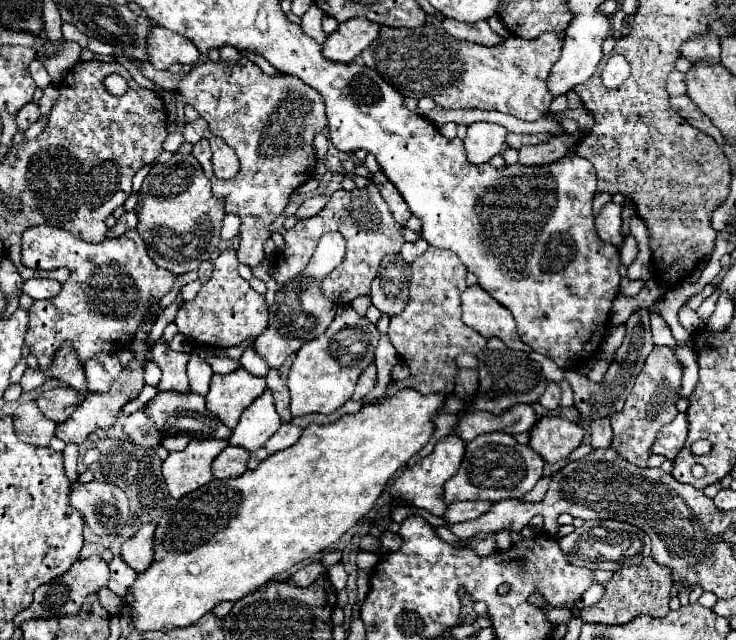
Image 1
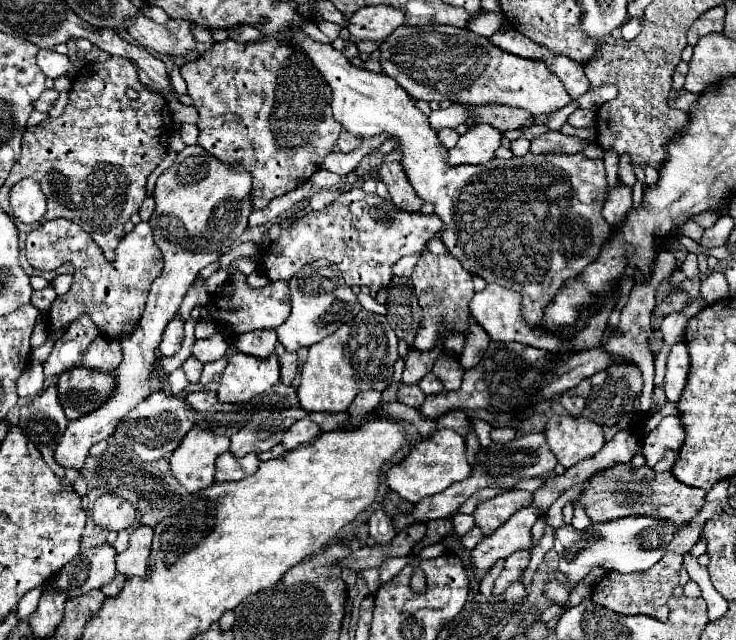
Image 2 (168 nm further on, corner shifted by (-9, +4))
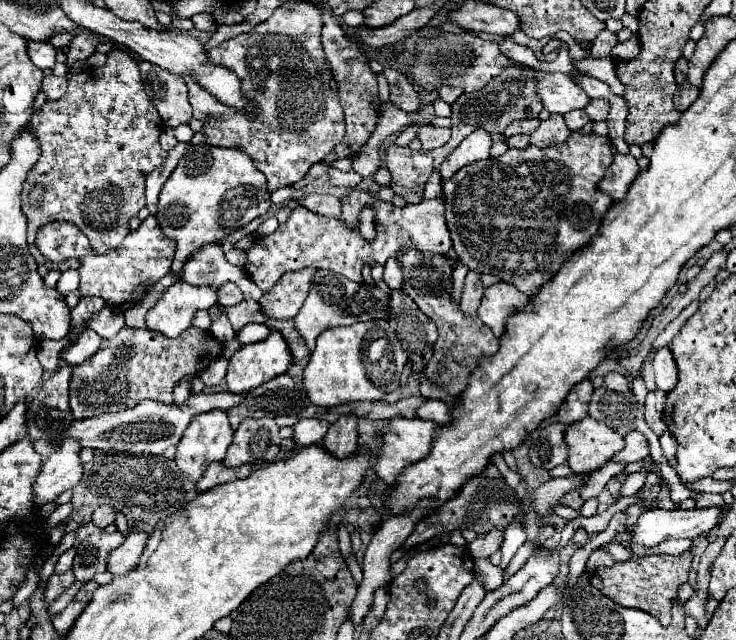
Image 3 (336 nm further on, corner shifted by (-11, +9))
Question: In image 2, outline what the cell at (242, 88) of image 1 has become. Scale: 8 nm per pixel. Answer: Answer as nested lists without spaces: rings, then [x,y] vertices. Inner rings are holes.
[[[261,35],[259,41],[237,43],[227,39],[213,43],[201,59],[181,65],[181,77],[187,83],[187,93],[199,113],[199,145],[217,159],[239,165],[253,175],[253,207],[263,209],[273,197],[293,191],[297,185],[321,167],[323,159],[333,151],[341,123],[331,113],[331,87],[311,63],[311,59],[297,47],[291,47],[285,35]]]

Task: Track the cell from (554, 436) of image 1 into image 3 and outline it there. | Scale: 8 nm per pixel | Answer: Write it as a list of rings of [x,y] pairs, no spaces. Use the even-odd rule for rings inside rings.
[[[591,416],[569,424],[565,430],[565,442],[569,448],[567,462],[577,474],[601,468],[625,446],[621,434]]]

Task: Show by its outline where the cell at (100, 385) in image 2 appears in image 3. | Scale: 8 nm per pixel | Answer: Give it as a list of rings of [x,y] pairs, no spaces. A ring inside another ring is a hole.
[[[123,328],[115,338],[103,340],[97,354],[93,354],[87,362],[73,366],[71,386],[69,386],[69,402],[75,412],[83,412],[83,408],[91,408],[93,404],[107,412],[119,412],[129,406],[139,404],[145,398],[161,400],[165,404],[173,402],[173,386],[185,376],[199,374],[205,366],[209,366],[215,358],[219,358],[221,346],[207,332],[199,328],[189,328],[179,338],[169,340],[161,334],[155,334],[147,328]]]

